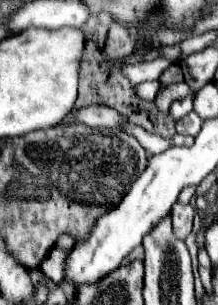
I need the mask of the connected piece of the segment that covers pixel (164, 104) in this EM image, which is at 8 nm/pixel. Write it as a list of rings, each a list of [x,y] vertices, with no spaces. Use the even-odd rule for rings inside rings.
[[[184,81],[181,83],[172,83],[161,89],[161,95],[155,99],[155,105],[157,105],[159,111],[169,111],[169,105],[171,105],[175,99],[187,97],[189,93],[190,89]]]

